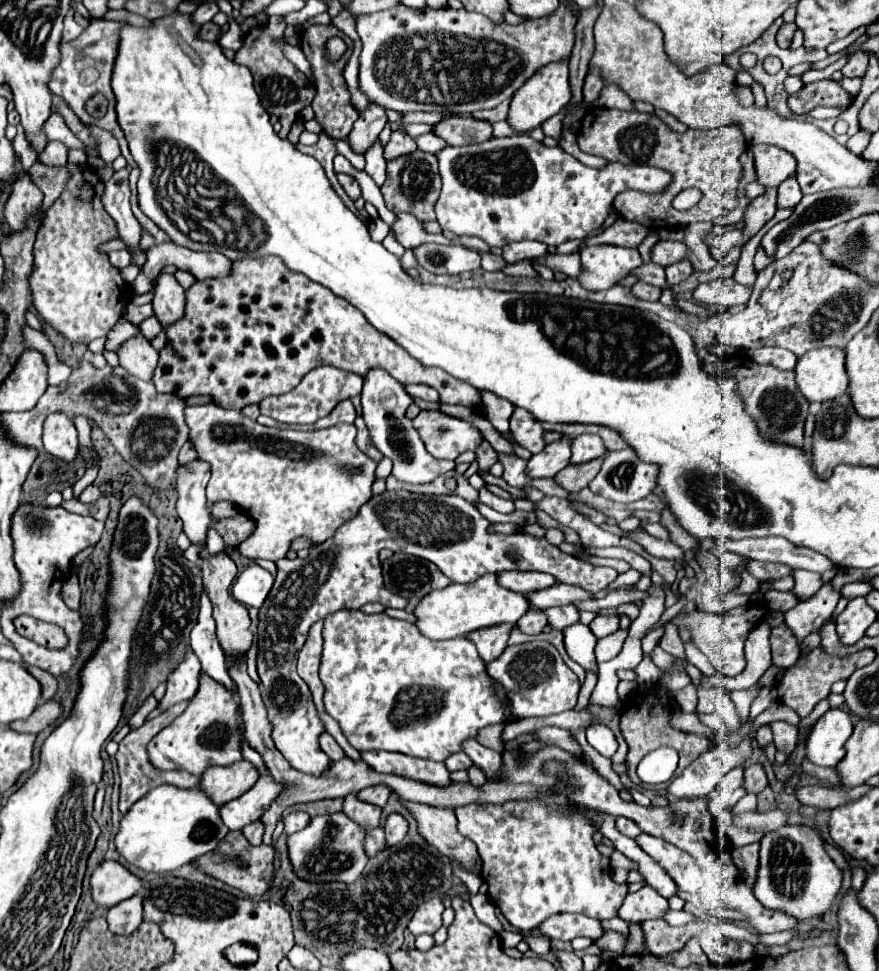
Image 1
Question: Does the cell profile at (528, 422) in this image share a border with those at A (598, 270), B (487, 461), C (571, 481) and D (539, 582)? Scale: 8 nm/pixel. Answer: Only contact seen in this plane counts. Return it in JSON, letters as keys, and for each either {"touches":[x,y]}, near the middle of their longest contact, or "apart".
{"A":"apart","B":"apart","C":"apart","D":"apart"}

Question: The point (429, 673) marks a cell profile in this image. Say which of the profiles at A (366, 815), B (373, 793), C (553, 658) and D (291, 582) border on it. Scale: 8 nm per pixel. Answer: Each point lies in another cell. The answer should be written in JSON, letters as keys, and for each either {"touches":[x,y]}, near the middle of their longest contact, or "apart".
{"A":"apart","B":"apart","C":{"touches":[488,673]},"D":{"touches":[341,610]}}

